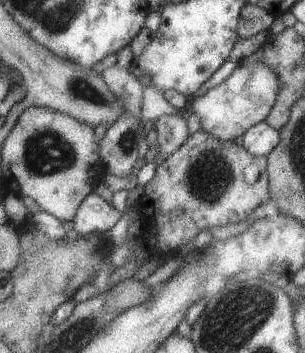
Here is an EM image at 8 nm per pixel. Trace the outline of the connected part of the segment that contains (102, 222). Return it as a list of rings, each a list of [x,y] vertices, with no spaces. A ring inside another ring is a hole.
[[[93,192],[80,204],[73,224],[78,236],[91,233],[104,234],[121,220],[124,213],[111,207],[99,194]]]

